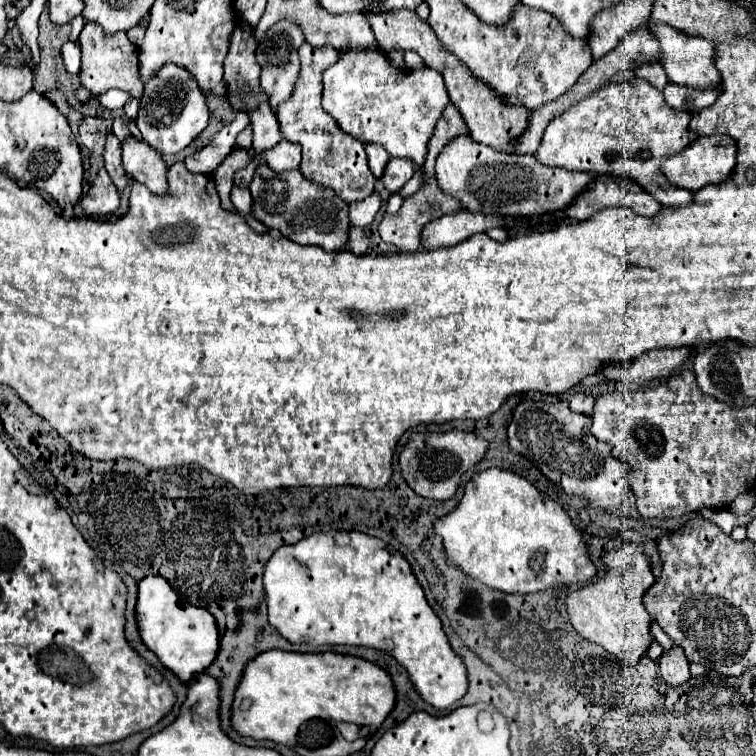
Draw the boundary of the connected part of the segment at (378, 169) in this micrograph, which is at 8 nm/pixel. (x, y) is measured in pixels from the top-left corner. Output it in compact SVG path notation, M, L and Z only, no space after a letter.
M365 144L365 152L367 152L367 162L369 162L369 168L371 168L373 176L381 178L383 170L385 170L385 164L389 160L389 154L379 144Z

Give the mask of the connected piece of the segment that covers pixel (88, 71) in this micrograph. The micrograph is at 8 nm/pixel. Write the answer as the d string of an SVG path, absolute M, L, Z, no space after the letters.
M85 24L83 32L79 36L79 48L81 48L79 78L85 88L89 88L95 96L101 96L111 88L119 88L119 90L129 92L133 98L141 98L143 82L139 78L137 46L129 42L125 32L105 34L99 24Z

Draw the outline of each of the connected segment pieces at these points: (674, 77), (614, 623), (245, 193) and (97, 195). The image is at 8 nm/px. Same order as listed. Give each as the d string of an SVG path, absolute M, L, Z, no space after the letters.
M649 20L647 30L659 40L659 58L657 62L663 66L669 82L679 86L691 86L691 88L707 88L709 84L719 84L719 72L713 64L713 42L705 38L693 38L693 36L679 36L679 32L673 32L667 24L659 24Z
M626 543L623 548L605 552L603 562L609 572L601 580L595 580L567 596L569 620L577 634L593 644L603 646L609 654L617 656L627 666L639 664L639 658L647 654L651 636L653 618L643 606L643 594L657 580L651 572L651 564L643 552L643 546Z
M233 186L231 190L231 202L239 210L239 214L251 214L251 194L249 188L243 186Z
M101 168L97 172L97 176L93 178L89 192L81 200L81 206L83 206L85 214L89 214L89 216L111 214L119 208L119 192L113 186L105 168Z

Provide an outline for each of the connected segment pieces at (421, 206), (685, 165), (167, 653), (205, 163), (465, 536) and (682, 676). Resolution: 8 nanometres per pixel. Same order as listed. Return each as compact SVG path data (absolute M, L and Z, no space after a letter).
M433 178L433 180L425 182L413 196L405 198L397 214L385 214L385 218L379 224L379 234L381 234L383 242L397 246L401 252L415 252L421 246L421 232L423 232L427 222L431 222L435 218L441 218L445 214L455 214L459 210L463 210L459 200L445 194Z
M721 134L715 136L699 136L693 140L693 144L689 148L685 148L683 152L679 152L677 156L671 156L665 160L663 164L663 172L669 178L669 182L687 188L691 192L697 192L703 186L709 184L719 184L723 180L727 180L735 168L737 162L737 144L731 136L721 138Z
M147 576L139 584L137 620L145 646L153 650L159 660L173 670L183 682L189 682L203 674L219 652L219 630L209 610L181 604L177 592L161 576Z
M245 112L235 114L235 120L231 124L227 124L225 128L221 128L209 146L205 146L203 150L199 150L183 160L185 168L193 174L213 174L215 168L233 152L237 134L247 126L249 126L249 118L245 116Z
M489 468L475 474L465 486L461 504L435 522L435 532L443 538L445 550L457 568L501 592L529 594L555 586L583 584L597 574L583 532L573 526L567 512L557 502L547 500L529 480L507 470Z
M679 646L671 648L669 652L665 652L659 658L659 668L661 668L661 676L667 684L671 686L681 686L683 682L687 682L691 678L689 674L689 660L685 658L683 650Z

